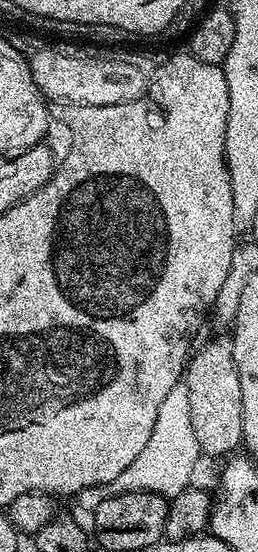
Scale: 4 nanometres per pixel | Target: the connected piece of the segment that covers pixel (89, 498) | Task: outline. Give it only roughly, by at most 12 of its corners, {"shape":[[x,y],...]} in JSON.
{"shape":[[181,380],[162,400],[130,466],[76,502],[94,512],[126,491],[170,500],[191,485],[201,456]]}

